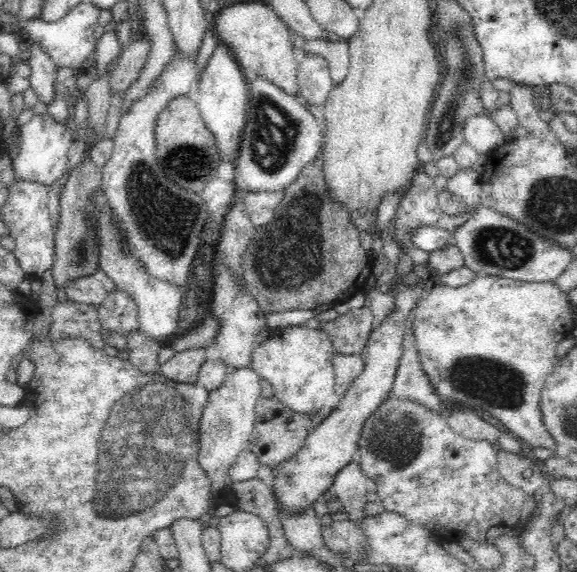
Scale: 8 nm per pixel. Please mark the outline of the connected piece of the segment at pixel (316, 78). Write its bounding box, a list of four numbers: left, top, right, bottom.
[297,52,334,107]

